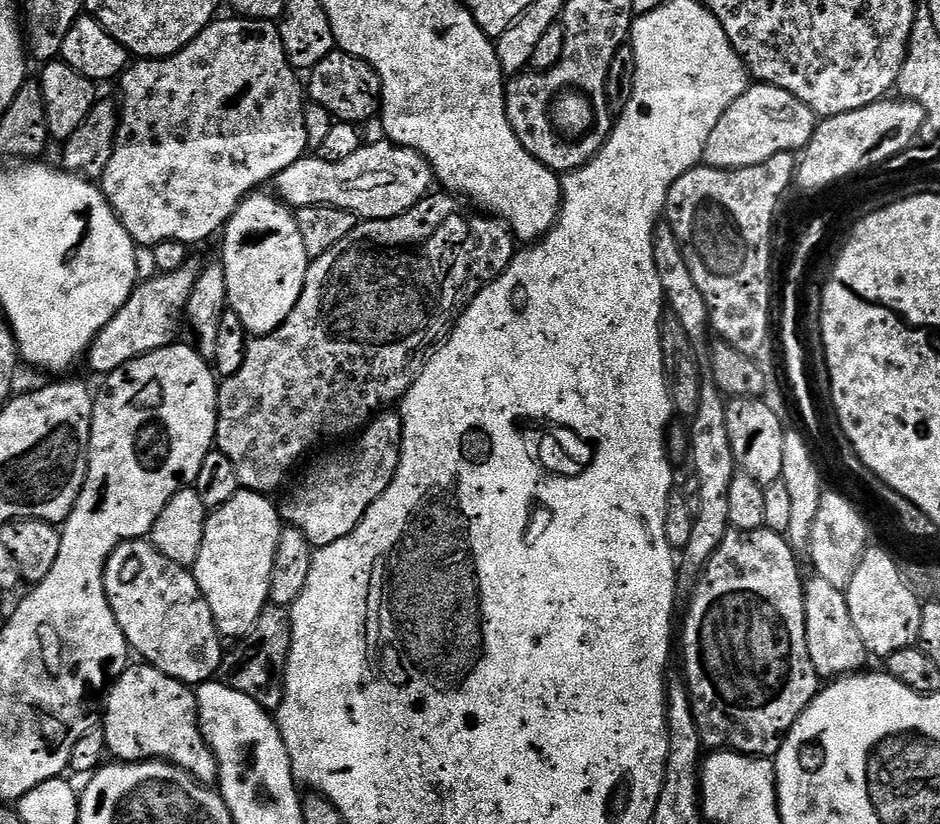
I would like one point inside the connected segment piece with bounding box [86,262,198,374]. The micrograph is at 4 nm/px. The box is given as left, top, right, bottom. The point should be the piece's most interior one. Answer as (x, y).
(145, 324)

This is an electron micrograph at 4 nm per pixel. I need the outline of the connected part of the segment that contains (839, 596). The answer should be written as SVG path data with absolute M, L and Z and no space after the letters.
M815 574L809 575L804 582L804 609L806 610L806 650L810 654L810 662L821 681L828 682L833 678L856 674L869 663L870 657L866 646L862 646L862 638L858 634L854 622L850 619L850 606L846 606L845 589L830 586L826 578Z

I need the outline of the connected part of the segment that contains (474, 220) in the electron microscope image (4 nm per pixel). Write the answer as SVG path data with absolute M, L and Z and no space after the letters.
M429 194L416 203L413 208L406 210L400 216L394 218L386 218L385 220L366 220L357 223L354 230L350 230L350 234L346 234L346 238L342 238L342 242L338 242L338 246L330 246L330 250L326 250L326 254L322 254L317 260L311 261L308 265L308 273L306 274L306 282L302 286L302 294L298 298L298 302L294 306L294 310L290 310L290 318L286 318L286 322L282 322L282 326L278 326L278 330L274 330L269 336L257 336L249 339L248 349L244 352L244 361L238 370L238 374L233 376L223 377L219 381L218 391L216 393L216 443L215 447L222 454L226 454L226 458L230 458L230 462L234 466L234 474L238 474L238 482L241 489L250 492L262 492L265 494L272 494L272 491L283 482L288 476L288 471L311 450L315 444L320 444L323 440L336 440L339 436L352 436L355 437L361 430L367 428L369 420L374 416L380 415L381 412L391 409L393 406L399 405L400 401L404 399L404 395L410 390L410 386L416 381L416 376L421 370L424 369L424 364L428 361L428 357L448 339L448 333L452 331L457 319L458 314L467 308L468 303L474 299L479 292L481 292L487 284L493 284L498 277L510 266L514 255L514 237L511 228L504 223L503 220L481 214L479 211L471 210L467 212L464 208L456 208L457 197L452 194L440 194L444 196L436 196L437 194Z

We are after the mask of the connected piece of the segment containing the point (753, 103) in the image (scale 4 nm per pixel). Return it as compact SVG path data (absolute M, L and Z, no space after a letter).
M753 83L744 91L742 98L738 98L738 102L734 102L730 106L730 110L726 110L726 114L722 114L722 118L718 118L718 126L714 126L710 139L706 141L703 163L710 168L731 170L766 164L769 160L775 160L785 154L792 154L788 152L799 153L811 142L812 135L816 132L817 123L816 113L810 110L810 106L806 106L806 102L794 98L792 92L773 84Z

